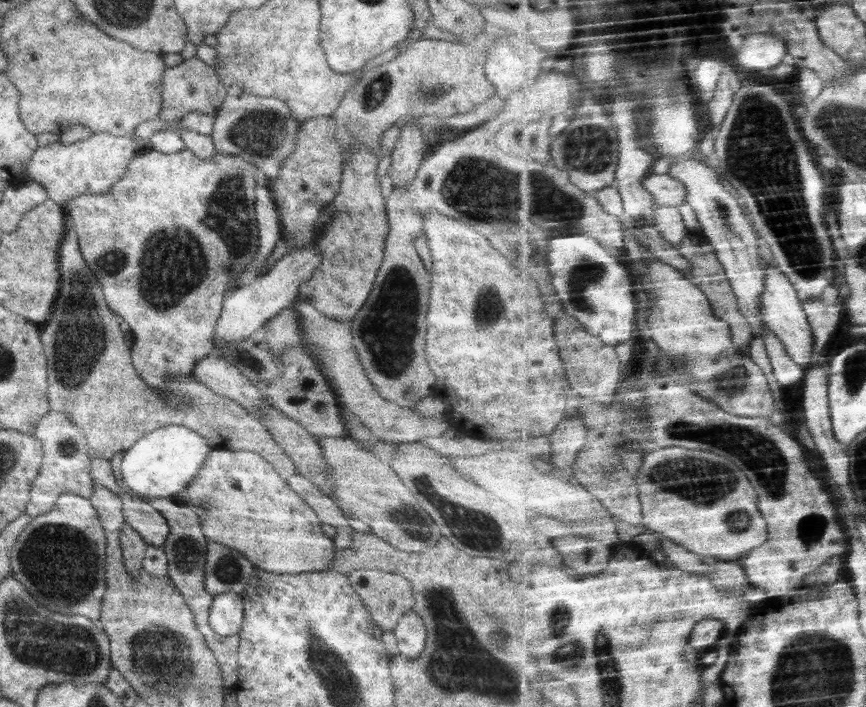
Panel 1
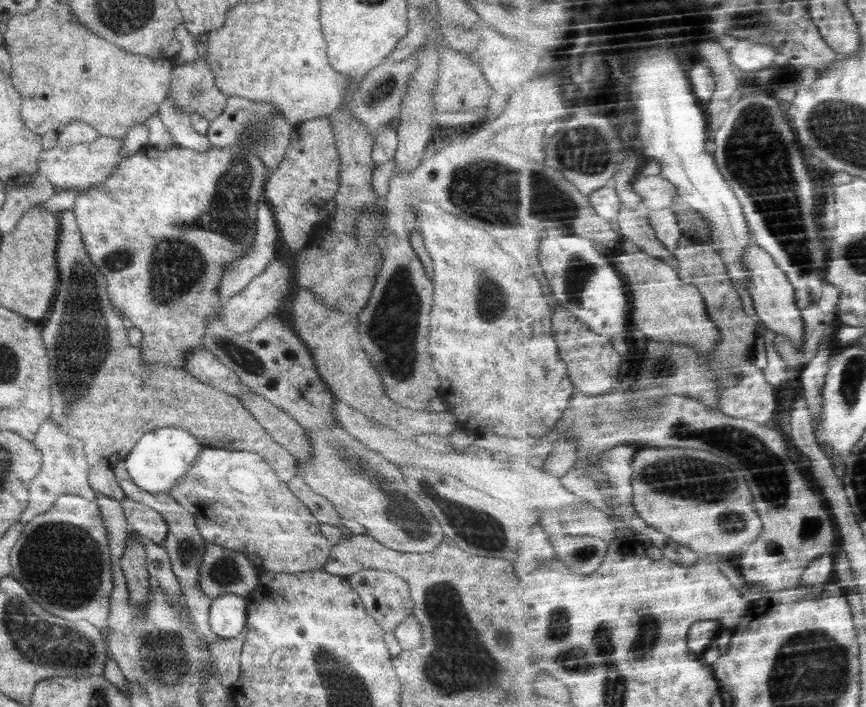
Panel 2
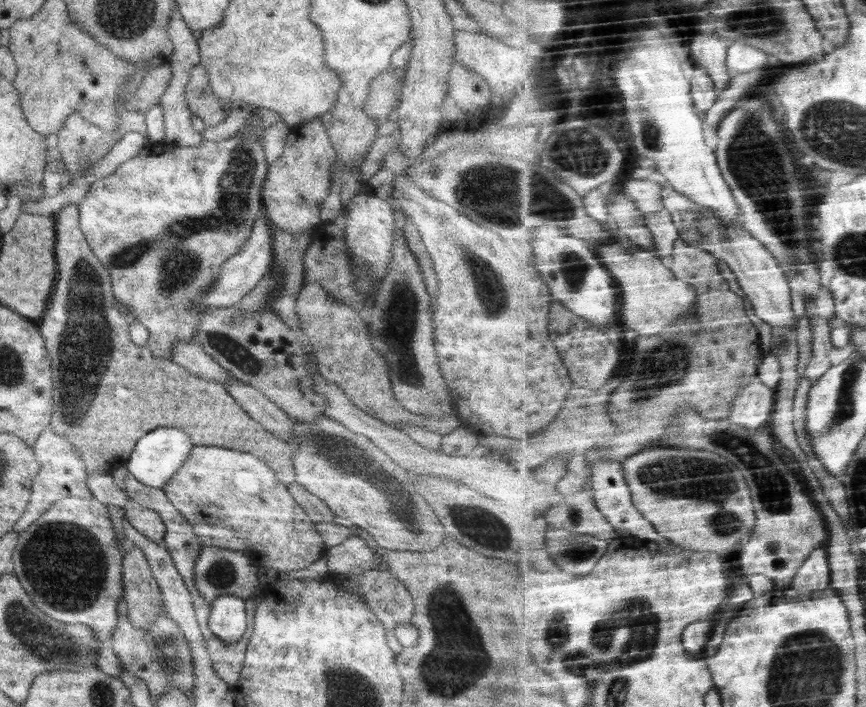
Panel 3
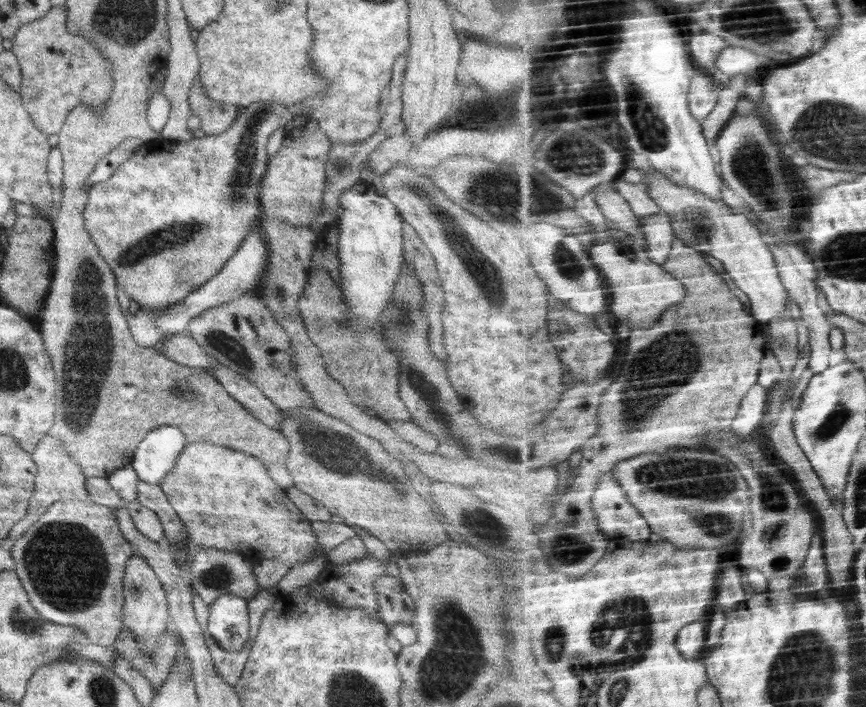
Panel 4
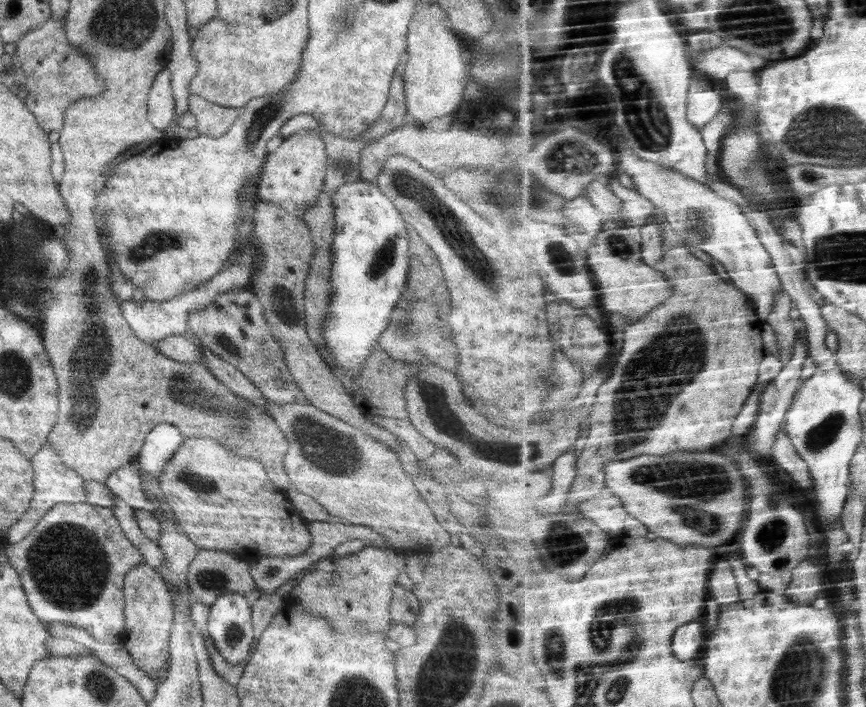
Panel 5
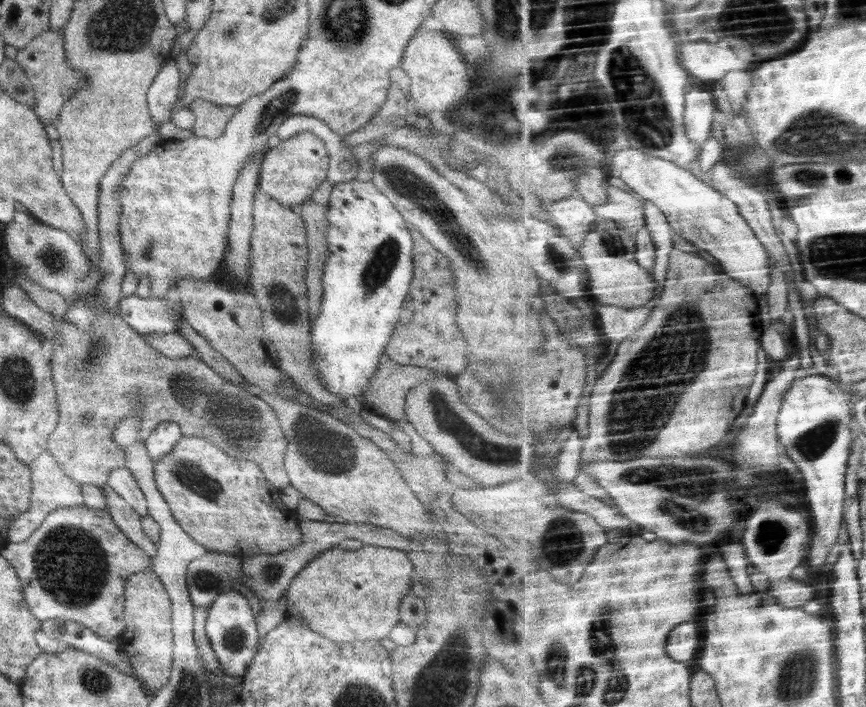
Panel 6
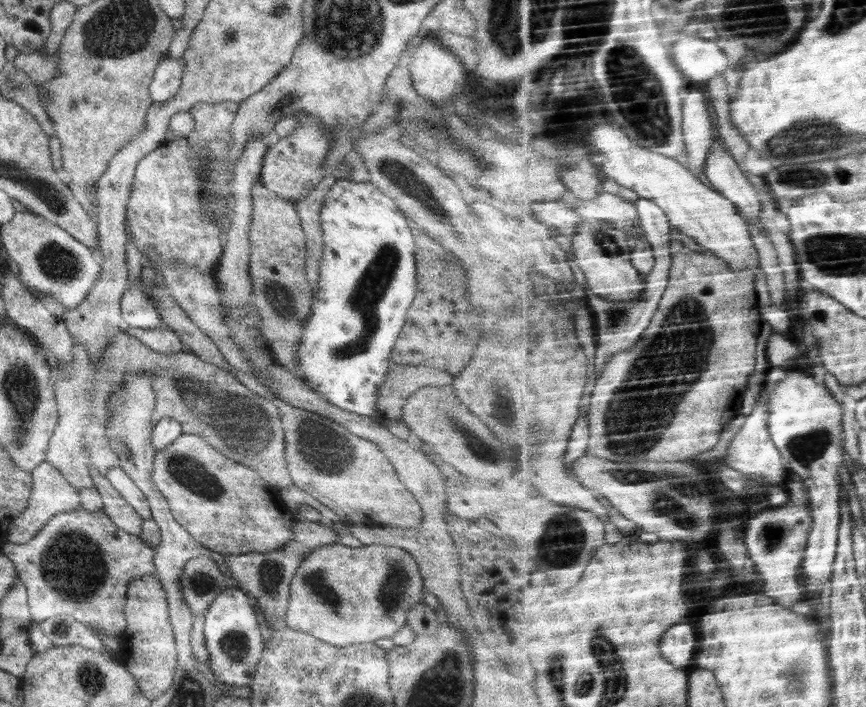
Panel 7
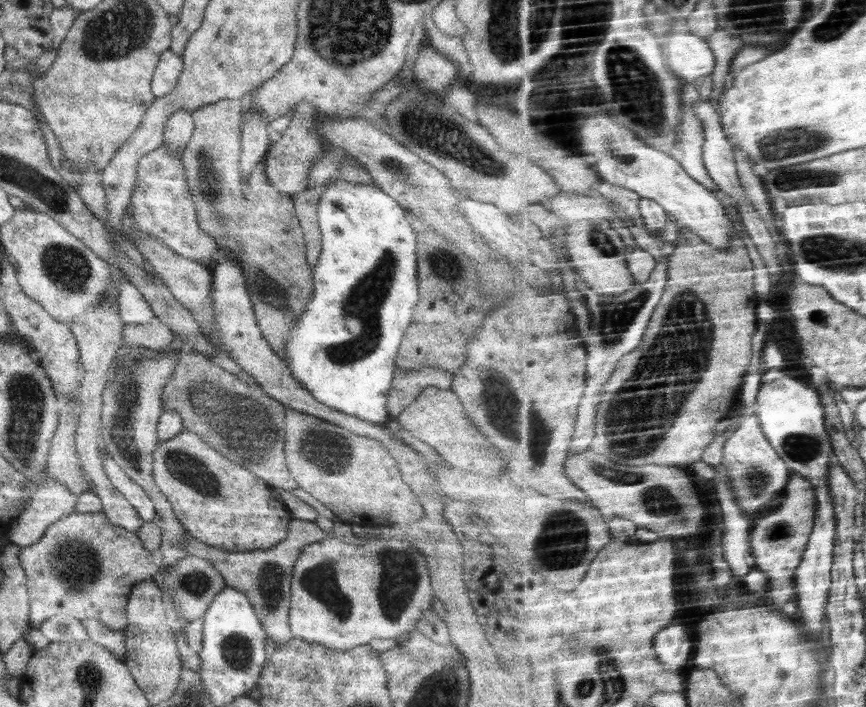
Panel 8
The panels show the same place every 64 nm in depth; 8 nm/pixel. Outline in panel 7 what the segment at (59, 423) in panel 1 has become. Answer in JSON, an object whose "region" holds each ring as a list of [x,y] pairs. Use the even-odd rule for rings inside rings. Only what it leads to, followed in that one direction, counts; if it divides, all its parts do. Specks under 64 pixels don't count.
{"region":[[[47,460],[41,462],[31,474],[33,487],[27,507],[19,515],[9,520],[9,530],[6,538],[16,544],[24,544],[34,538],[55,514],[70,512],[81,504],[78,489],[74,488],[62,474],[58,472]]]}

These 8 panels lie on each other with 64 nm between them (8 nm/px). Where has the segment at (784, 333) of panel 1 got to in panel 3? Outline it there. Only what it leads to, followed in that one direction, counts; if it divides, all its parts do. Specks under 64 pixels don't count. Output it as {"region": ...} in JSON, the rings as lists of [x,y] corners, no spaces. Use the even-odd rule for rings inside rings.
{"region":[[[667,183],[663,188],[664,205],[672,213],[674,222],[680,229],[680,239],[709,250],[719,259],[725,261],[736,275],[741,288],[753,303],[757,316],[772,327],[792,327],[797,330],[800,317],[793,307],[793,287],[788,274],[782,268],[773,250],[767,247],[755,234],[746,227],[729,227],[716,211],[698,206],[688,196],[680,194],[675,186]]]}

